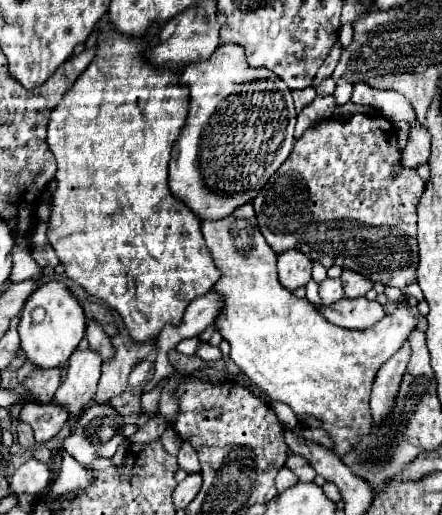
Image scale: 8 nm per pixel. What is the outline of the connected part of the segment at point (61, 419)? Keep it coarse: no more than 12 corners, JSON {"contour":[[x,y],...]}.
{"contour":[[26,402],[20,422],[38,444],[54,438],[68,420],[56,404]]}

